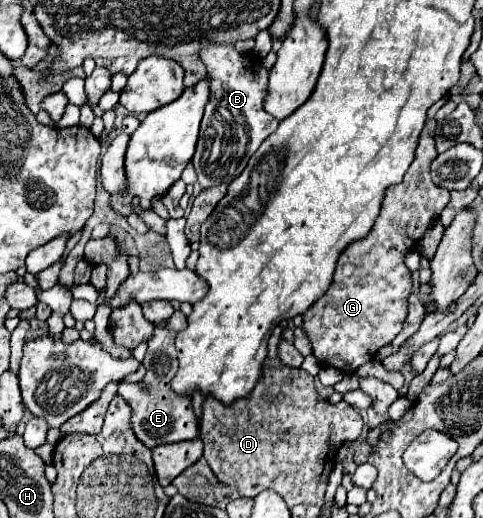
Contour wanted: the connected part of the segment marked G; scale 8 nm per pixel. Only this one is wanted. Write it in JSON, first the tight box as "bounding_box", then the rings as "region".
{"bounding_box":[302,119,450,373],"region":[[[434,119],[424,125],[416,147],[416,157],[406,171],[404,181],[386,189],[374,227],[364,239],[358,239],[344,249],[336,263],[330,289],[304,313],[302,327],[312,343],[312,353],[324,367],[354,373],[402,329],[408,307],[406,299],[412,293],[412,279],[410,269],[404,265],[404,253],[416,247],[432,219],[436,219],[450,201],[450,193],[434,185],[430,179],[430,165],[438,155],[434,149],[434,129]]]}

